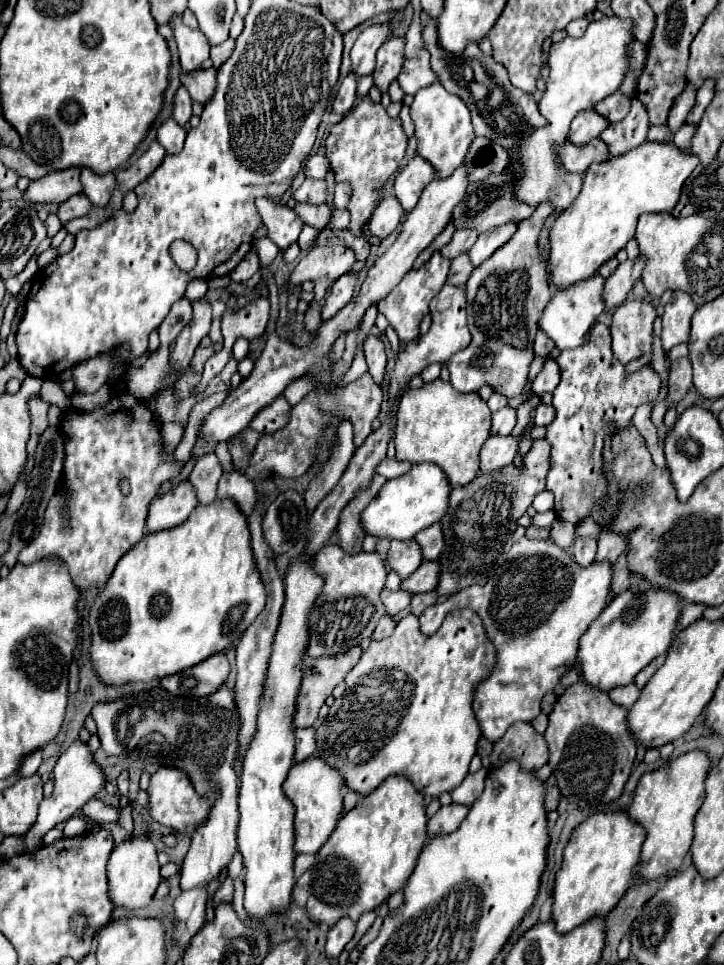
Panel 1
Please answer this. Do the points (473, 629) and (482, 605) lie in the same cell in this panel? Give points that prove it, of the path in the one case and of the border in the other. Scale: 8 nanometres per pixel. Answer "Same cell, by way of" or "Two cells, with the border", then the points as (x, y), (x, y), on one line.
Two cells, with the border (434, 635), (440, 629), (442, 622), (448, 614), (467, 609), (473, 610), (473, 613), (476, 613), (482, 619), (486, 634), (496, 647), (497, 661)

